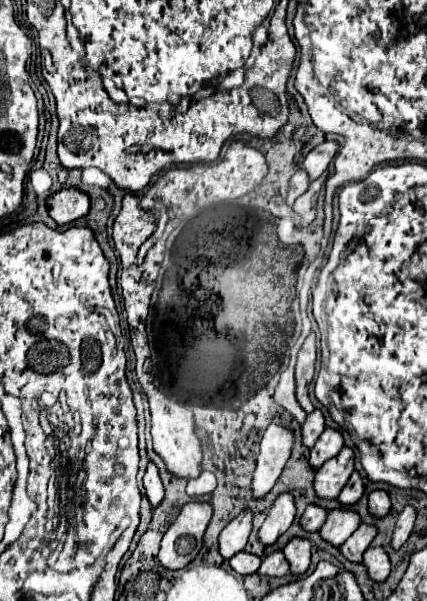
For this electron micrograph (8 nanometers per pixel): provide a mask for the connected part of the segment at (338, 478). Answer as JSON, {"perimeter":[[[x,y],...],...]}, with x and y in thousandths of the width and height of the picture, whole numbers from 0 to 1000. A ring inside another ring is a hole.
{"perimeter":[[[808,742],[780,765],[766,765],[738,792],[738,819],[752,829],[789,829],[831,782],[827,745]]]}

